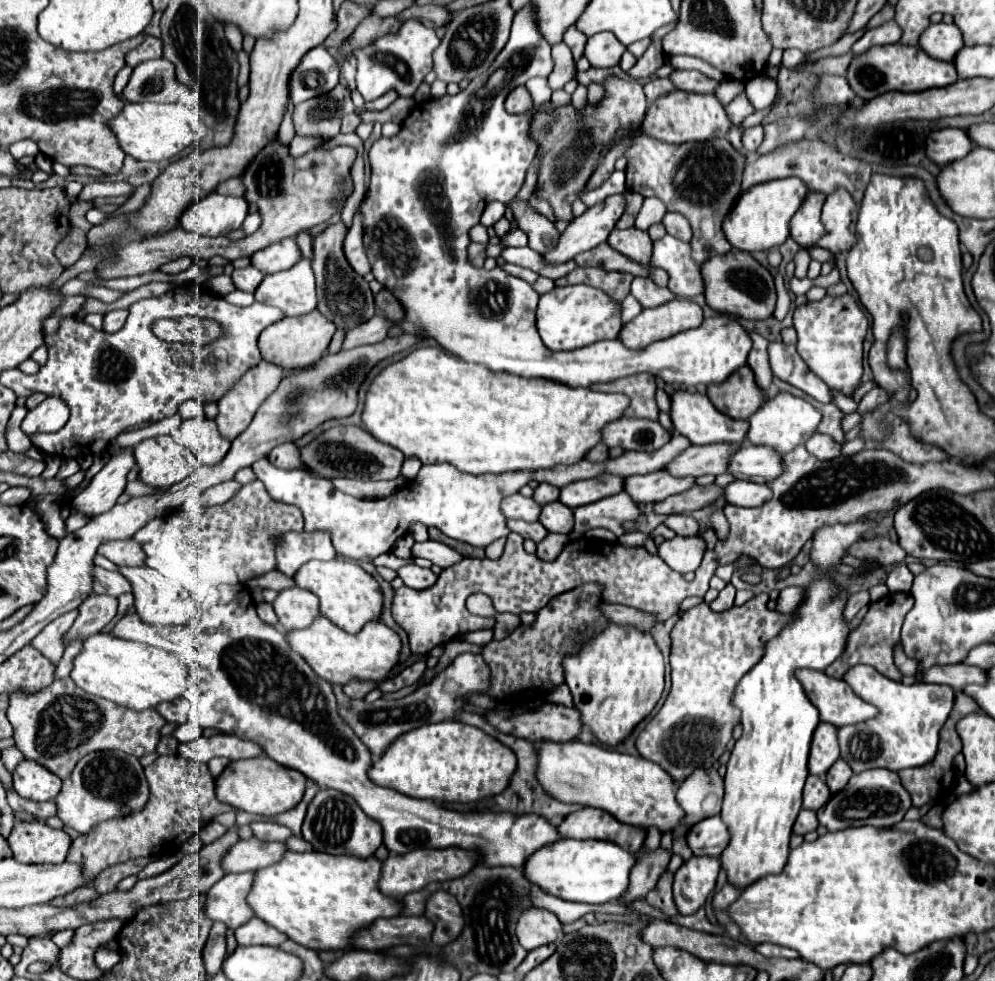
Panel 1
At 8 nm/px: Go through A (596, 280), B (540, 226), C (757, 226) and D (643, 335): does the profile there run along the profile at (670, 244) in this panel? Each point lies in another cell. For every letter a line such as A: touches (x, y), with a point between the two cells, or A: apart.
A: apart
B: apart
C: apart
D: touches (686, 298)

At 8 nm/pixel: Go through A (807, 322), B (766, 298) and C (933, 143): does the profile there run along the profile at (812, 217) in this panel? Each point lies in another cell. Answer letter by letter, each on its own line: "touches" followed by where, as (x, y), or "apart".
A: apart
B: apart
C: apart

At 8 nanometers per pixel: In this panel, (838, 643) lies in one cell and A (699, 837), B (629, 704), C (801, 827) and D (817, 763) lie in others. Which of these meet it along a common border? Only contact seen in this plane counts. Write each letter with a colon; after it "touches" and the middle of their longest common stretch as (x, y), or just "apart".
A: touches (728, 833)
B: apart
C: touches (795, 820)
D: touches (809, 747)

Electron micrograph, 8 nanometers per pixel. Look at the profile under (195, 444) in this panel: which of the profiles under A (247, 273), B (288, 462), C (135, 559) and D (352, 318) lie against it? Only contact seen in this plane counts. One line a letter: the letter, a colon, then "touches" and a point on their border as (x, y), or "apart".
A: apart
B: apart
C: apart
D: apart

